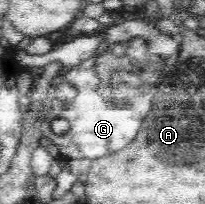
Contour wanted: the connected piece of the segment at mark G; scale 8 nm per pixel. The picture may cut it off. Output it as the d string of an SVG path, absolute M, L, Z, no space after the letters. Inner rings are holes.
M131 17L125 21L101 26L95 34L99 37L95 56L74 65L64 75L54 77L53 83L65 80L75 85L75 99L70 101L71 105L63 106L48 95L47 99L51 99L52 106L39 125L42 134L51 139L63 159L95 159L105 152L128 144L137 135L141 121L149 111L149 97L155 95L155 81L163 81L163 77L170 71L169 67L175 64L181 49L182 34L173 35L163 31L153 17ZM59 117L70 123L70 130L65 135L57 135L50 128L50 122Z

